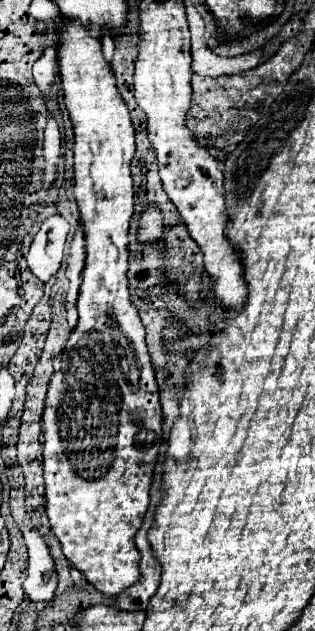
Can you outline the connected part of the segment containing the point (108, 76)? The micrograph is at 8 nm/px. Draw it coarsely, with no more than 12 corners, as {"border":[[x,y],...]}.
{"border":[[101,41],[59,73],[85,231],[43,427],[47,517],[107,597],[163,441],[129,291],[133,123]]}

